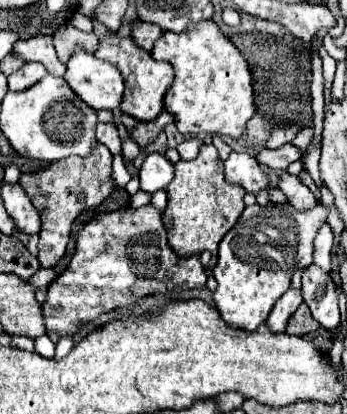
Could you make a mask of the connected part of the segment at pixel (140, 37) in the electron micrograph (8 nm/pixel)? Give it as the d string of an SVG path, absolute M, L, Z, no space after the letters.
M135 21L131 27L131 37L133 43L145 51L153 49L153 41L157 41L157 37L161 37L161 29L157 29L157 25L149 25L143 21Z

